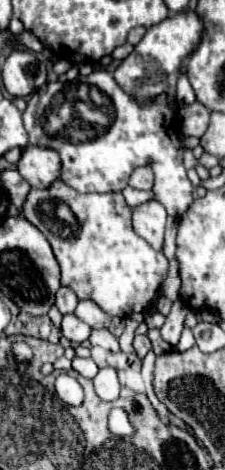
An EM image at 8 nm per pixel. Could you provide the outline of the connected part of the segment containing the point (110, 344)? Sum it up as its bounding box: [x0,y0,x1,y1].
[89,329,119,351]

